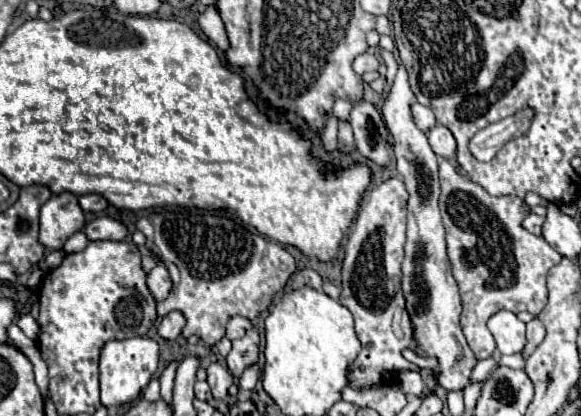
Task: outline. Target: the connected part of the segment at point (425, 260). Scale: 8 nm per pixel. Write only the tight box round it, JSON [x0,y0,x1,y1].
[382,65,478,391]

